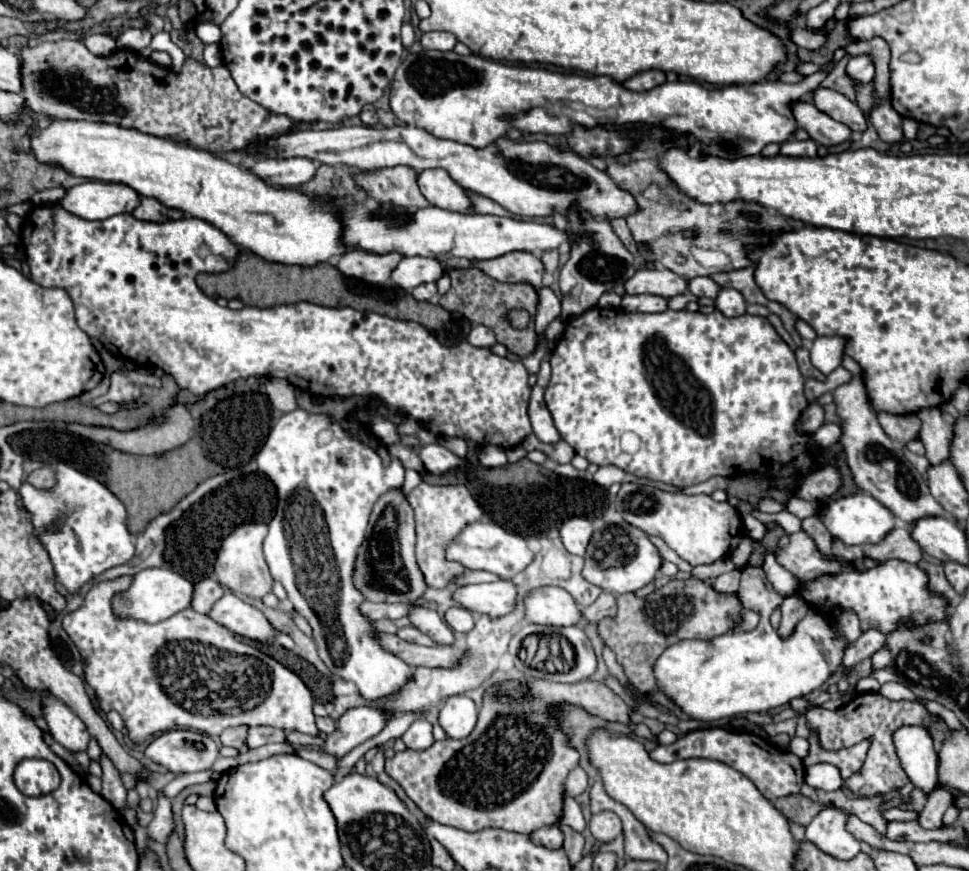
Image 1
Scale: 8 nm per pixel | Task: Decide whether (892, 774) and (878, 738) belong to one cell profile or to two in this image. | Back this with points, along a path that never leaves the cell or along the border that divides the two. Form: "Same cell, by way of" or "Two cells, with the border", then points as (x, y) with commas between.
Same cell, by way of (892, 761), (886, 744)

